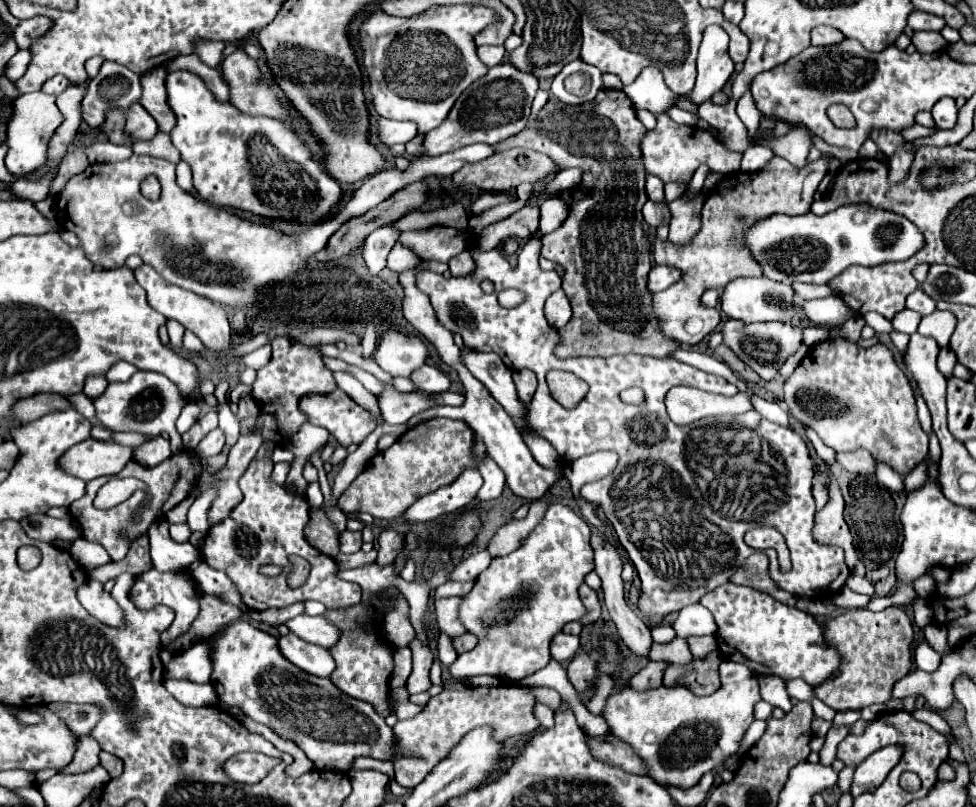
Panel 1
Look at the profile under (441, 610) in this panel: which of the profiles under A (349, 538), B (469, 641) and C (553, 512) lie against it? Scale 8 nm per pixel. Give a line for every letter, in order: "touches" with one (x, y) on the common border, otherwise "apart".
A: apart
B: touches (459, 634)
C: touches (459, 617)

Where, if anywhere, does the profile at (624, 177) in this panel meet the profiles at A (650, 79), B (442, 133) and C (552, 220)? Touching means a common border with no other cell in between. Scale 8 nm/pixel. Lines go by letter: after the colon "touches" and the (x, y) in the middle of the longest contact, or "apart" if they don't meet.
A: touches (629, 99)
B: touches (508, 136)
C: touches (560, 226)

